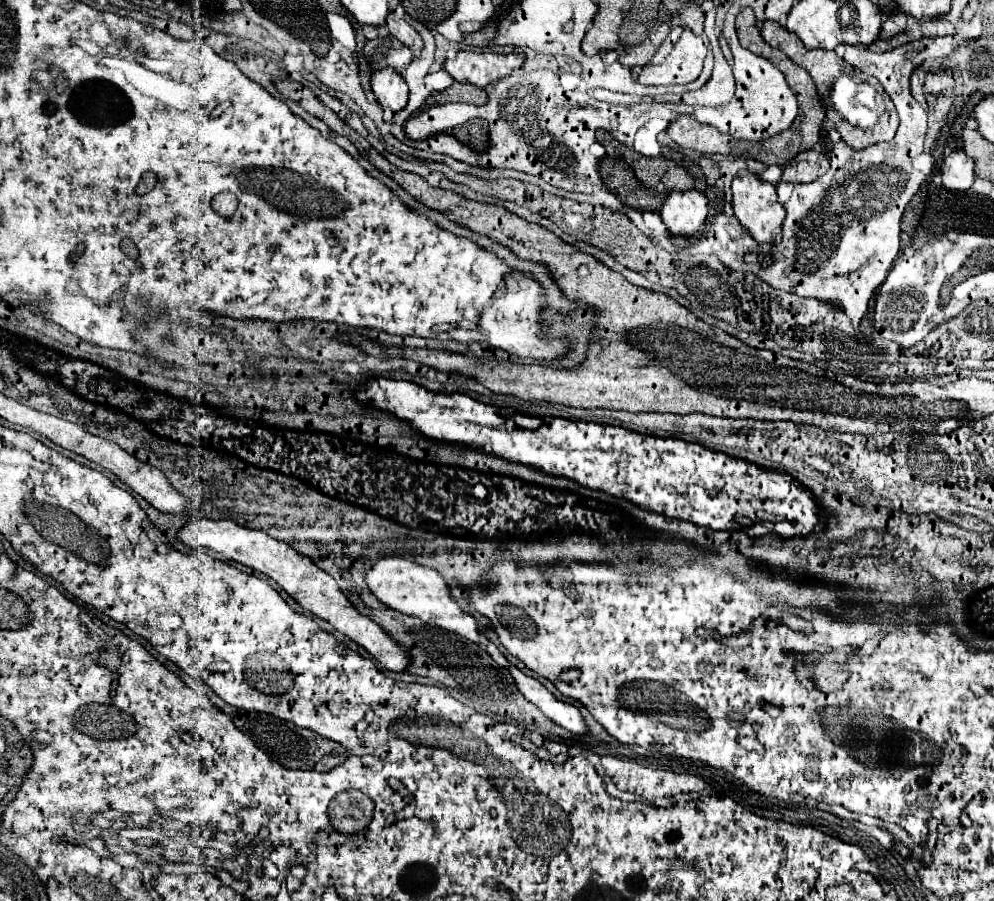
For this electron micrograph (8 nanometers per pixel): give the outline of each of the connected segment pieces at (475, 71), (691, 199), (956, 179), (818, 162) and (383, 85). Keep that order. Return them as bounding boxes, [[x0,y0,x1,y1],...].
[[445,51,525,87],[661,191,709,235],[941,151,975,191],[781,149,829,183],[371,69,409,113]]

